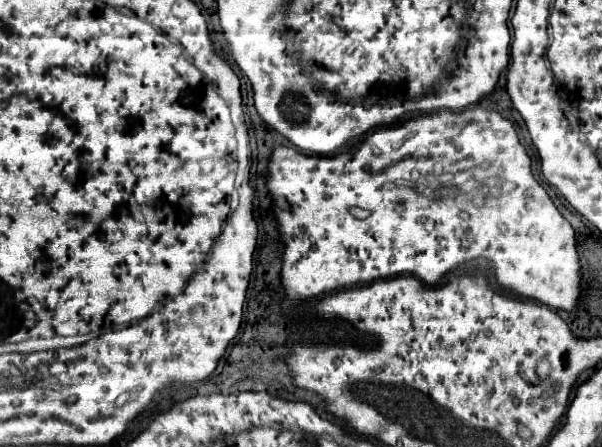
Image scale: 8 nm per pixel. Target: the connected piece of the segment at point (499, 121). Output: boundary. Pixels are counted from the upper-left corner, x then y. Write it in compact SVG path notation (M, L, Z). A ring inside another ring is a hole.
M483 107L465 109L461 113L457 111L439 111L433 115L429 113L411 119L399 127L379 129L371 133L361 143L361 147L347 149L335 157L303 155L293 147L277 147L269 161L267 189L273 197L283 197L285 203L285 207L275 205L275 219L279 223L281 241L285 245L281 281L287 299L283 305L293 307L303 299L327 295L327 291L335 291L355 283L387 279L399 273L413 273L427 285L435 286L441 282L441 277L447 271L471 259L483 257L495 269L499 287L511 291L513 295L535 299L555 309L573 311L581 295L579 289L581 265L575 247L575 231L553 205L545 187L534 176L533 162L535 163L519 143L513 125L497 111ZM411 157L445 159L447 175L441 175L441 181L455 183L475 179L481 185L495 183L495 187L501 189L501 195L489 197L483 207L477 207L473 205L471 199L445 197L443 201L441 197L441 201L435 201L435 197L425 193L423 187L421 191L397 189L397 185L389 185L385 177L381 179L387 167Z

